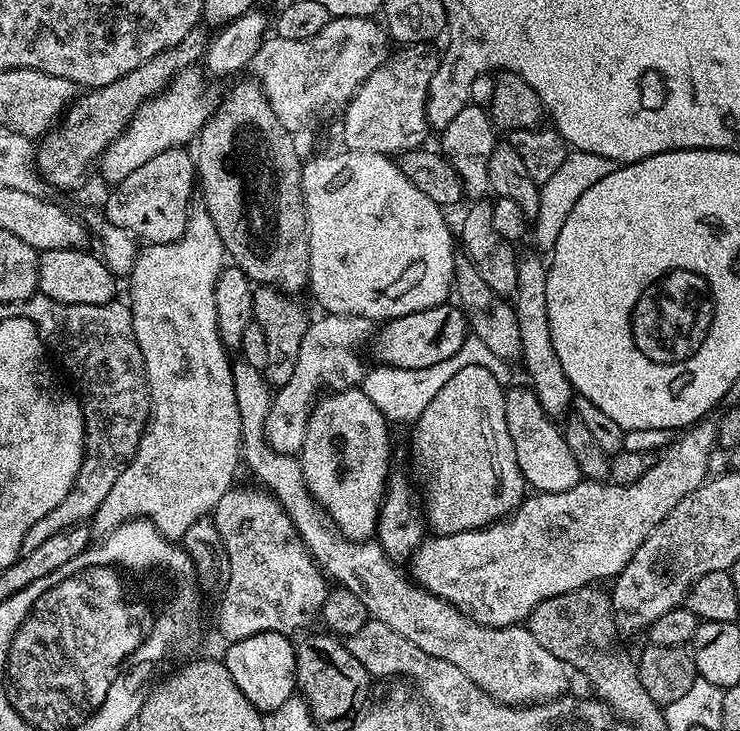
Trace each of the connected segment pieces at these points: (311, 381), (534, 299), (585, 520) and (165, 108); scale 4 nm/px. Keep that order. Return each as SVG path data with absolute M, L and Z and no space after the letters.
M331 314L321 315L321 320L313 319L308 325L306 334L302 338L302 350L298 350L298 363L294 365L294 374L286 386L275 389L270 406L270 414L266 414L266 426L264 427L264 440L278 450L278 454L296 456L302 450L302 442L306 442L306 426L316 405L318 397L328 390L342 388L355 388L365 379L366 367L360 361L360 343L367 341L373 335L373 321L361 316L334 316Z
M521 255L516 261L518 282L514 293L514 307L522 337L520 360L522 365L524 364L525 374L528 375L527 383L538 402L542 402L544 413L553 418L564 418L569 415L574 389L570 378L566 378L566 370L562 370L562 362L558 362L558 354L554 351L554 338L550 338L550 314L546 310L548 264L540 261L539 255L533 255Z
M705 418L691 425L687 430L681 431L672 443L663 449L662 455L657 459L656 464L650 466L650 470L646 470L646 474L642 474L642 478L638 478L638 482L613 484L602 480L584 478L581 479L580 483L575 484L573 488L565 492L536 492L529 495L516 507L511 516L505 516L504 519L489 524L487 528L475 528L469 532L446 534L445 536L439 534L429 535L420 541L420 544L416 547L416 553L412 555L410 561L410 567L412 567L411 579L424 591L448 601L462 615L469 616L475 624L490 626L491 628L511 628L527 621L529 614L539 604L546 602L546 598L554 598L558 594L566 594L579 588L595 585L597 582L604 582L600 580L611 581L628 565L630 558L634 558L634 550L638 550L638 546L642 546L642 542L646 542L646 538L652 533L654 526L658 526L658 522L662 522L662 518L666 518L666 514L670 514L670 510L674 510L674 506L678 506L678 502L682 502L682 498L686 498L686 494L698 490L700 485L709 479L708 463L712 460L712 448L717 447L716 424L710 421L711 419Z
M196 70L180 73L164 91L141 104L132 121L124 127L124 133L110 142L108 149L100 156L98 172L100 168L101 174L109 180L109 185L120 184L127 176L134 174L138 166L162 154L162 150L191 145L191 140L193 143L199 137L213 111L213 101L204 97L203 78Z

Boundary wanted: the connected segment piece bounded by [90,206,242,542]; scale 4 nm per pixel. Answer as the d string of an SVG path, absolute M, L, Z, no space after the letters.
M202 206L189 215L182 238L169 244L148 244L139 249L127 283L128 292L132 295L130 307L134 338L142 350L146 366L148 399L152 402L152 411L134 458L126 470L118 474L118 482L110 486L110 494L106 494L102 506L98 506L90 521L90 527L97 537L109 536L128 520L147 518L166 539L183 541L190 525L198 522L198 518L209 515L218 506L218 498L222 498L222 494L233 487L236 467L239 469L242 464L242 422L234 394L232 364L224 343L220 341L216 321L218 310L214 306L214 286L225 266L224 243L222 238L218 238L218 230L210 214Z

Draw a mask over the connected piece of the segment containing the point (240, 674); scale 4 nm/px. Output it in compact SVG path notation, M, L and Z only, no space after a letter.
M263 632L250 638L233 640L222 655L222 663L230 670L230 678L246 694L246 698L262 714L271 714L297 691L296 644L285 633Z

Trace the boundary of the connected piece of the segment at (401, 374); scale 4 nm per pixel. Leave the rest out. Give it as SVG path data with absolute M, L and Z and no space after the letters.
M471 334L466 338L466 342L462 342L462 350L458 350L458 354L454 354L454 358L446 358L446 362L438 362L438 366L430 366L422 370L376 366L373 367L373 372L371 369L367 373L366 380L367 383L372 383L370 395L374 406L378 406L378 410L389 422L396 422L396 420L415 422L422 414L422 410L426 410L426 406L430 406L434 394L438 394L438 390L442 390L442 386L446 386L446 382L450 382L450 378L454 378L454 374L458 374L458 370L462 370L466 366L482 366L486 370L490 370L490 374L494 374L494 378L498 378L500 384L509 383L509 361L498 358L484 345L482 338Z

